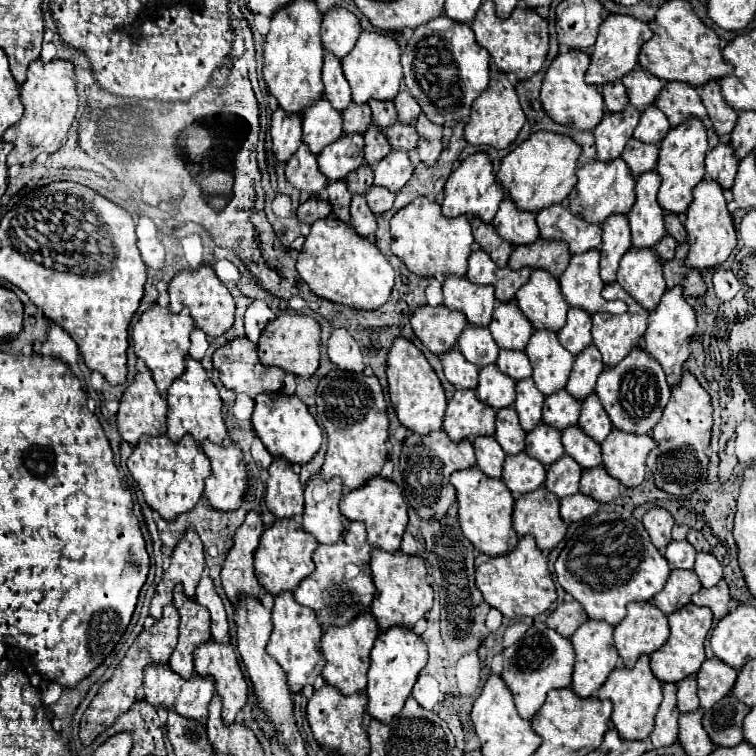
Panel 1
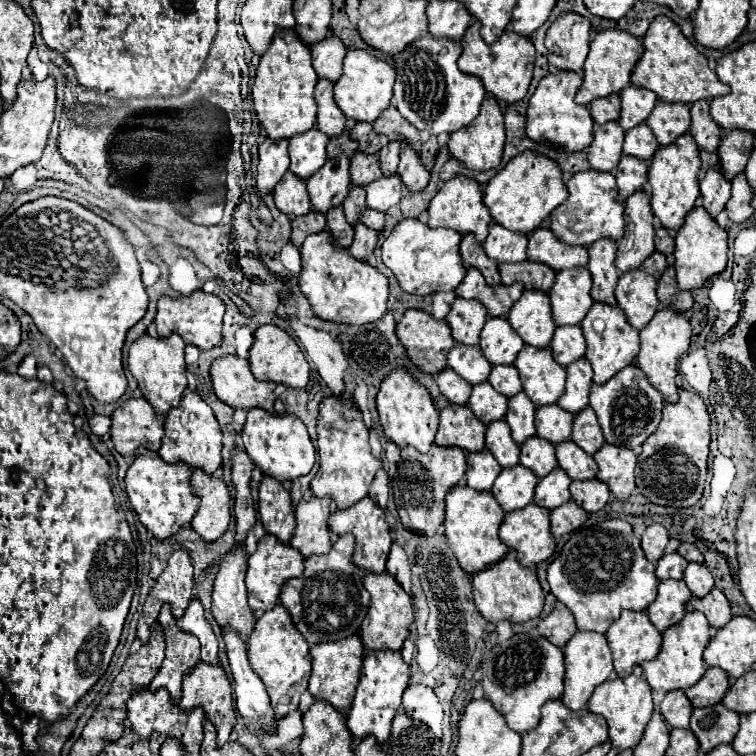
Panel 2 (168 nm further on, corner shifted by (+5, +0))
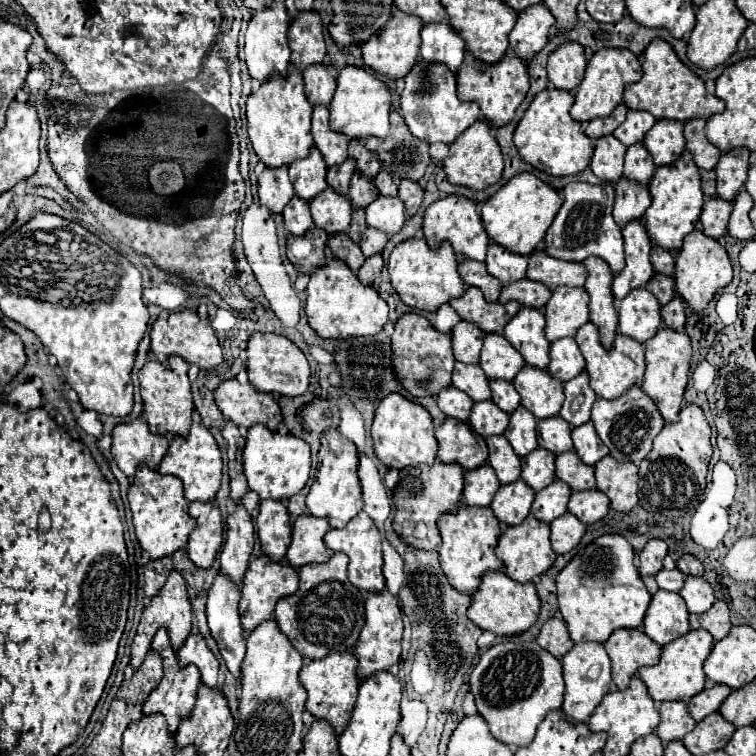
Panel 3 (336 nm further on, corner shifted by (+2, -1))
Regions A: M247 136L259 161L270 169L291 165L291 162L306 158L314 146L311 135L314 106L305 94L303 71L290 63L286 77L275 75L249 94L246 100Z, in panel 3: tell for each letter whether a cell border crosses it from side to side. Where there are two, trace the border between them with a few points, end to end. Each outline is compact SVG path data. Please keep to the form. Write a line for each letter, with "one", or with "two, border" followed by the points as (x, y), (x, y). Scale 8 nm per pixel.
A: one

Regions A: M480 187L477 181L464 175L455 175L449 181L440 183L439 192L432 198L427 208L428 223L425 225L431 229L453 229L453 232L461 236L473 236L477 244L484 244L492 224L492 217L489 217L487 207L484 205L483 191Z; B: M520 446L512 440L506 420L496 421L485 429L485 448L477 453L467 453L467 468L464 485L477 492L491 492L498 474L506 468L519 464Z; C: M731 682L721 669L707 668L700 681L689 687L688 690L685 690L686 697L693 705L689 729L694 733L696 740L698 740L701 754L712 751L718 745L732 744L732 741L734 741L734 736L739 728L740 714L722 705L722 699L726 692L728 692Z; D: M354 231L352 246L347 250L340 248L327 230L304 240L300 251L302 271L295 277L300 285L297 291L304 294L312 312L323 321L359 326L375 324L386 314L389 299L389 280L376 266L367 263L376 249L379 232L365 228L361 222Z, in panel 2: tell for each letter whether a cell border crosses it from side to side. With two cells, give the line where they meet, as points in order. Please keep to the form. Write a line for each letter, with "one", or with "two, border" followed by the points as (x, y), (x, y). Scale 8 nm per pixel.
A: one
B: two, border (485, 447), (493, 458), (503, 468)
C: two, border (721, 702), (710, 706), (693, 708)
D: two, border (347, 249), (347, 252), (354, 259), (363, 260), (366, 263)

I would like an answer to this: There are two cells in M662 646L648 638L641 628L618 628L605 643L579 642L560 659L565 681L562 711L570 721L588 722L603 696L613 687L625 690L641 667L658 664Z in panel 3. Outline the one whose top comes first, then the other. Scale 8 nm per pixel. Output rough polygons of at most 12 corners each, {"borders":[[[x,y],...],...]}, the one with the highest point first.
{"borders":[[[618,628],[603,646],[613,686],[625,690],[662,646],[641,628]],[[579,642],[560,659],[562,711],[588,722],[612,691],[602,642]]]}

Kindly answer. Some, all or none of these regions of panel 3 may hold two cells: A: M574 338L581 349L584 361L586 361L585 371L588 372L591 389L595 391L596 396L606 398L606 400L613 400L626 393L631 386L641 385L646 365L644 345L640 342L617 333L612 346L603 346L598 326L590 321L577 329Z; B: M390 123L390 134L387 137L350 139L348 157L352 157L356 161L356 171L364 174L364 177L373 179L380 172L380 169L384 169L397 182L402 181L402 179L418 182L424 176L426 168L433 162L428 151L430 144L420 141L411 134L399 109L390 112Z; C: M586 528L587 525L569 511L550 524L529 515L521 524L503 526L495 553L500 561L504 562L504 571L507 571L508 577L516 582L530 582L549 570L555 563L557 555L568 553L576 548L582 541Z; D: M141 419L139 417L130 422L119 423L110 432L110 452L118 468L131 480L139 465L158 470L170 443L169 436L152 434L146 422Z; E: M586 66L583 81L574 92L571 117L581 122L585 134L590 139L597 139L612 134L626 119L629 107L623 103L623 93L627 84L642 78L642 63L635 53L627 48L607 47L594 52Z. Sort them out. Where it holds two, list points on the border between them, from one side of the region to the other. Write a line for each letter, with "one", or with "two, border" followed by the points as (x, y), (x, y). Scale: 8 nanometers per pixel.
A: one
B: two, border (363, 140), (362, 143), (378, 155), (382, 168)
C: two, border (549, 524), (549, 543), (557, 554)
D: one
E: two, border (622, 103), (619, 103), (607, 115), (595, 117), (583, 124)

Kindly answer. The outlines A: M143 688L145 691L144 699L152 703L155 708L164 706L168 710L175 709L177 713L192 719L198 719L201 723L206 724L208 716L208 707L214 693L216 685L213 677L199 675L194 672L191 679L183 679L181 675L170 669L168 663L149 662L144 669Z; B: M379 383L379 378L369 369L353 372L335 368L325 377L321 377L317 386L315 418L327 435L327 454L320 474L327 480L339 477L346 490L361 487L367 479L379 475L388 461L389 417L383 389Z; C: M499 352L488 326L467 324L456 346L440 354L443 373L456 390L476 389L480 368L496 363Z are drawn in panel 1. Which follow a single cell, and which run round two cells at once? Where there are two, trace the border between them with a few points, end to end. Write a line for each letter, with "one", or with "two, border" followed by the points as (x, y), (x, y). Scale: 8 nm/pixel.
A: one
B: one
C: two, border (456, 345), (468, 360), (480, 367)

